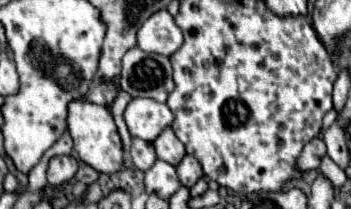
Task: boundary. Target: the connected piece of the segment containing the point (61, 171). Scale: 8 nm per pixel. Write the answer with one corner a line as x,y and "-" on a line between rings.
53,156
47,168
47,182
53,186
61,186
69,182
77,172
77,160
73,156

